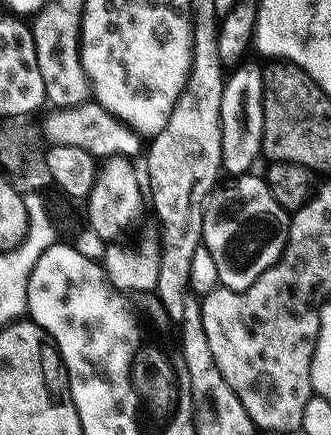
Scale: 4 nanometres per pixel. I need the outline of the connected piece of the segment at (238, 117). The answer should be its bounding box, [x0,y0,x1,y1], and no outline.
[219,65,264,177]

